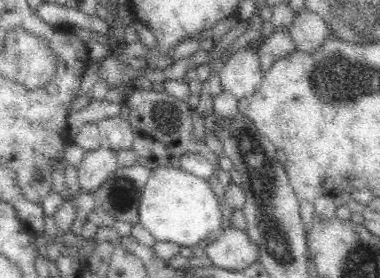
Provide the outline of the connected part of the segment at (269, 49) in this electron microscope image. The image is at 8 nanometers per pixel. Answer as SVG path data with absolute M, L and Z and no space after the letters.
M274 26L274 30L264 40L255 44L262 70L266 71L282 54L295 52L294 38L289 28Z

